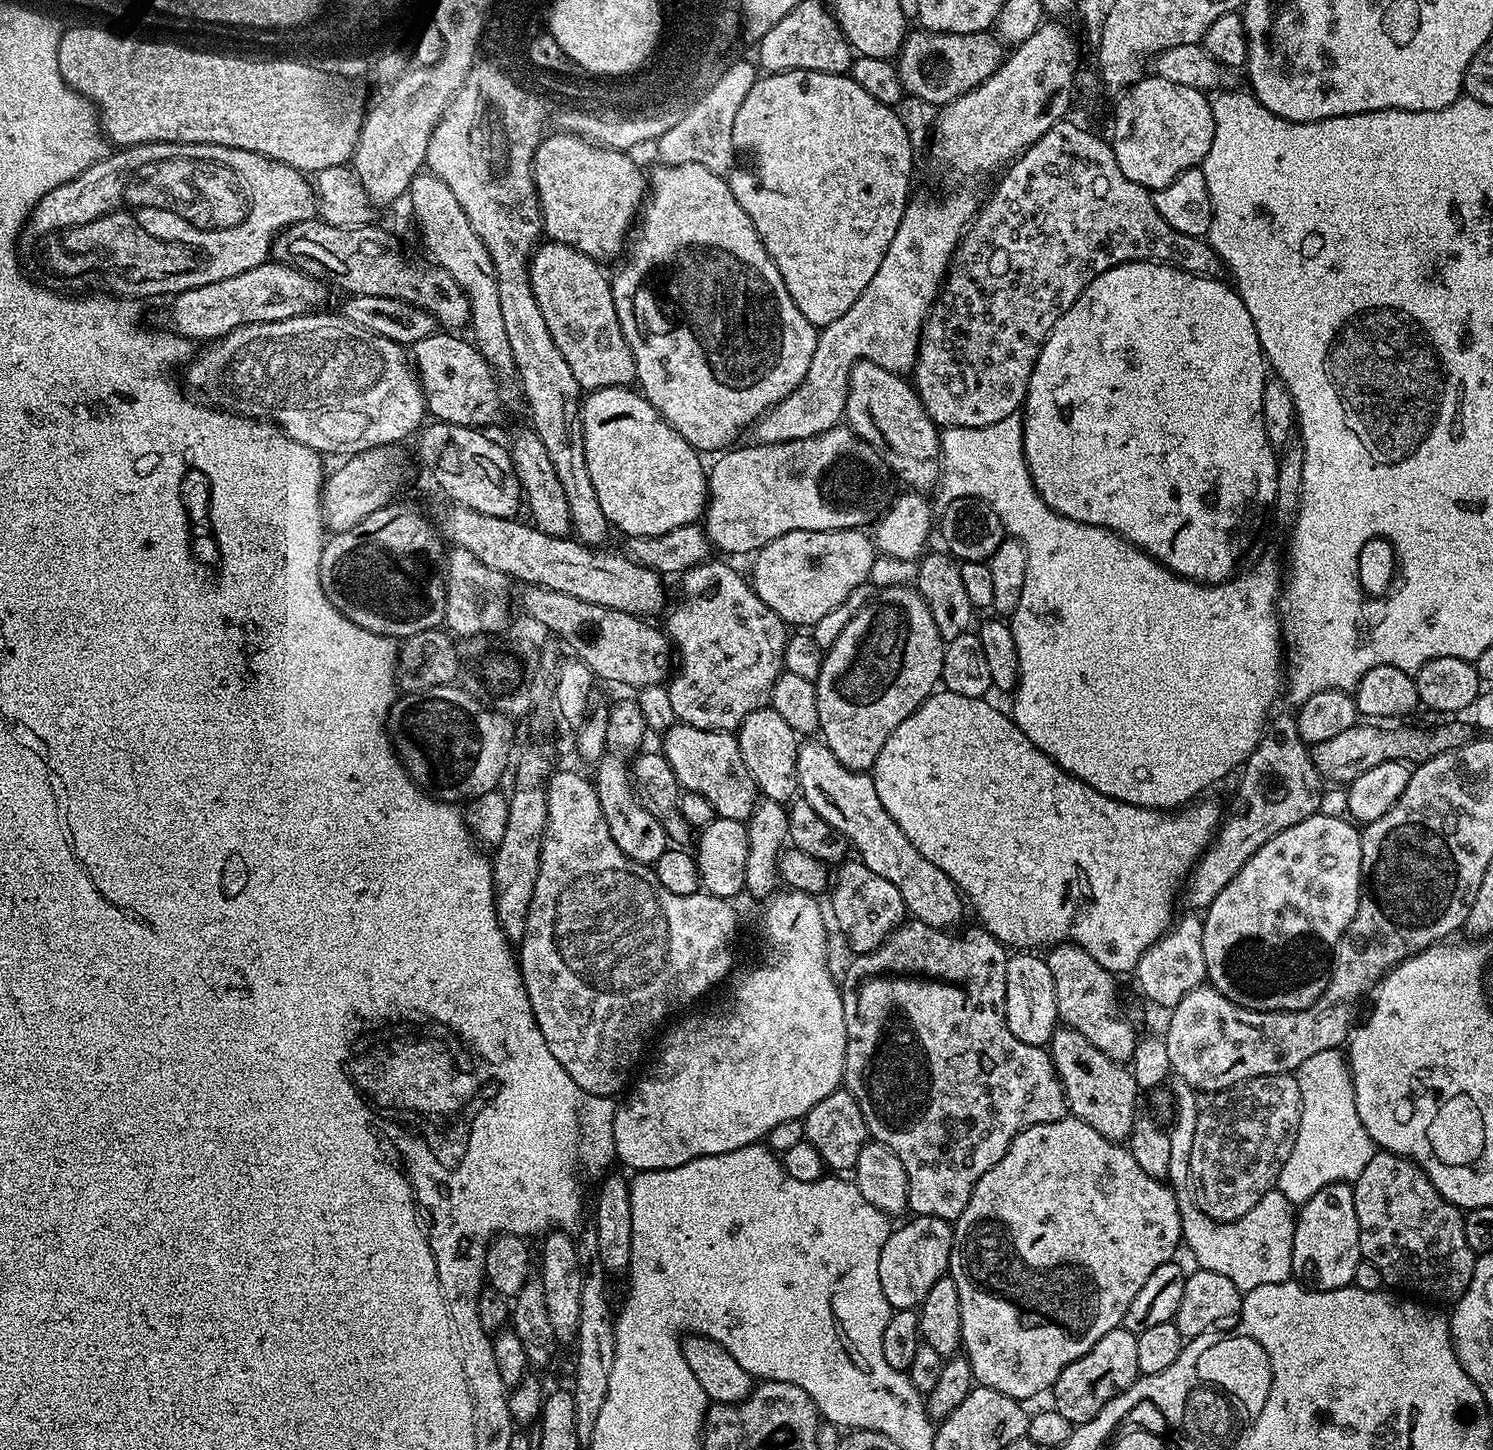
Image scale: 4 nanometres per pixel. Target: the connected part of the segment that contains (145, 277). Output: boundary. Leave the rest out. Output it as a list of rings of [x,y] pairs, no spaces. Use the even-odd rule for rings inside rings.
[[[150,142],[129,145],[116,152],[118,153],[109,153],[98,163],[91,164],[78,178],[50,190],[32,209],[32,214],[25,223],[24,231],[21,233],[21,243],[33,245],[33,247],[38,246],[38,248],[48,248],[48,244],[52,244],[52,248],[56,248],[56,240],[60,240],[60,244],[68,244],[68,240],[64,240],[62,232],[70,230],[76,225],[86,225],[93,222],[98,225],[98,228],[88,228],[88,232],[80,232],[80,240],[72,240],[72,244],[76,244],[76,248],[80,248],[80,256],[38,256],[38,266],[44,271],[43,283],[53,290],[59,290],[65,294],[97,292],[121,298],[140,298],[140,295],[145,292],[148,296],[168,298],[175,293],[185,292],[191,288],[210,286],[210,282],[222,282],[222,278],[234,278],[234,274],[246,274],[246,270],[265,263],[269,259],[272,241],[276,239],[277,232],[303,220],[311,220],[318,212],[318,197],[305,173],[277,160],[266,158],[262,154],[254,154],[250,150],[238,150],[234,146],[218,146],[217,144]],[[150,242],[156,242],[156,245],[153,246],[152,253],[144,260],[143,254],[140,253],[140,244]]]

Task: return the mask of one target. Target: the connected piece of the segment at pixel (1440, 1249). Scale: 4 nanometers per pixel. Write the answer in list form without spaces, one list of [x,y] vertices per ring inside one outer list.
[[[1376,1151],[1370,1162],[1366,1162],[1366,1170],[1362,1170],[1362,1174],[1352,1184],[1352,1193],[1354,1214],[1358,1214],[1361,1257],[1378,1266],[1389,1289],[1403,1290],[1429,1301],[1455,1302],[1462,1298],[1462,1294],[1466,1294],[1474,1274],[1477,1253],[1472,1252],[1466,1242],[1464,1212],[1438,1194],[1428,1175],[1413,1160],[1396,1156],[1393,1152]]]

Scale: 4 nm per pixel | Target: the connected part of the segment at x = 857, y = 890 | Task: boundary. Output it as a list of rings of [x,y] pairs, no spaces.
[[[845,859],[836,870],[830,880],[832,916],[841,934],[848,939],[853,953],[872,952],[895,928],[905,923],[906,909],[902,894],[898,894],[895,886],[886,882],[886,878],[874,874],[874,870],[860,863],[859,859]]]

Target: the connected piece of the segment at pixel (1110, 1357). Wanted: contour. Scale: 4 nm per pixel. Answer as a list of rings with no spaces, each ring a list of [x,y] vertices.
[[[1124,1327],[1110,1330],[1106,1338],[1098,1338],[1082,1358],[1070,1362],[1062,1374],[1058,1374],[1056,1383],[1050,1389],[1054,1410],[1062,1414],[1072,1425],[1085,1424],[1097,1416],[1120,1392],[1125,1392],[1140,1376],[1138,1370],[1138,1342],[1136,1333],[1128,1332]]]

